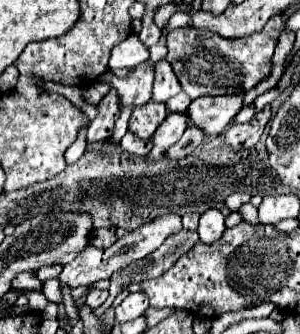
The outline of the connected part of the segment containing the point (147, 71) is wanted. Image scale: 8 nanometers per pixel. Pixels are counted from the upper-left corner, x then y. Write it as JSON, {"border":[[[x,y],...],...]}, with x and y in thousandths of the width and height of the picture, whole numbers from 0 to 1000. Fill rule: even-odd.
{"border":[[[470,189],[430,213],[423,231],[397,237],[370,219],[350,219],[323,234],[327,243],[360,246],[390,266],[410,296],[410,320],[470,320],[503,302],[510,260],[510,201],[497,189]]]}

